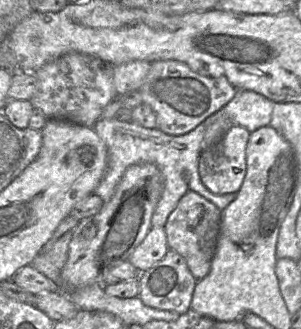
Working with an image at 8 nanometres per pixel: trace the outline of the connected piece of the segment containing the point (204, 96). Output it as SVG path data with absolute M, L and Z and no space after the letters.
M177 60L151 62L138 91L142 96L142 104L149 105L156 116L156 128L169 135L192 131L207 117L223 108L237 92L226 78L204 76Z

